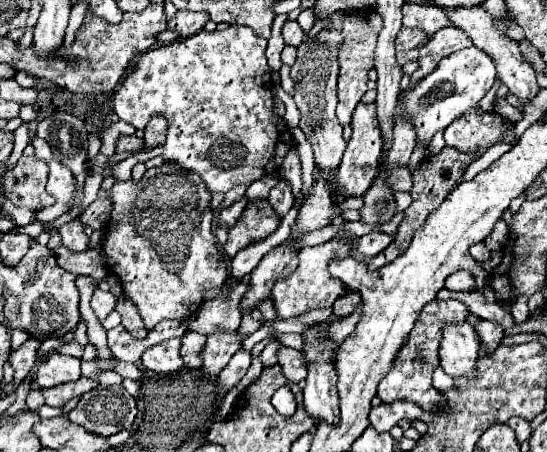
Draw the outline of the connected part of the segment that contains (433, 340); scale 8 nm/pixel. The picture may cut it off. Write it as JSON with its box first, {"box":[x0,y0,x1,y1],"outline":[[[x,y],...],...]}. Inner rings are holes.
{"box":[378,299,468,412],"outline":[[[455,299],[435,301],[422,310],[414,330],[408,336],[408,342],[404,344],[402,352],[398,352],[398,362],[394,362],[394,368],[378,384],[378,396],[382,398],[382,402],[390,404],[396,400],[410,400],[432,412],[446,408],[446,396],[442,396],[432,386],[432,372],[440,366],[438,344],[442,340],[442,324],[464,324],[468,312],[468,306]]]}

